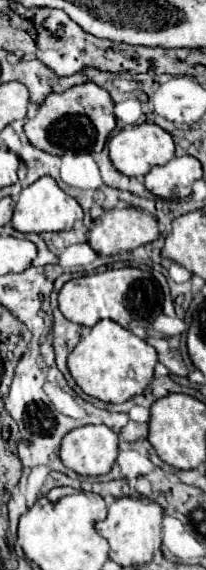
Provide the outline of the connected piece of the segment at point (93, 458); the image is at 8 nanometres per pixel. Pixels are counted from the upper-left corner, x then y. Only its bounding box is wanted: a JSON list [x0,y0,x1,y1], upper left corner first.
[61,425,117,475]

